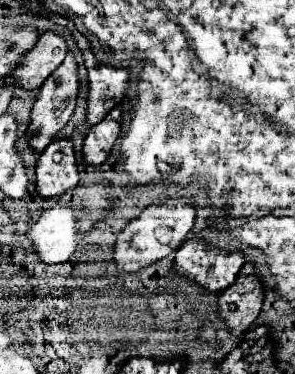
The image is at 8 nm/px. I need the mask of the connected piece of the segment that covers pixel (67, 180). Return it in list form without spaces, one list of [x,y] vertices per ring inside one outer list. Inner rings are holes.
[[[69,139],[53,141],[35,165],[35,187],[41,199],[61,197],[79,183],[75,153]]]

